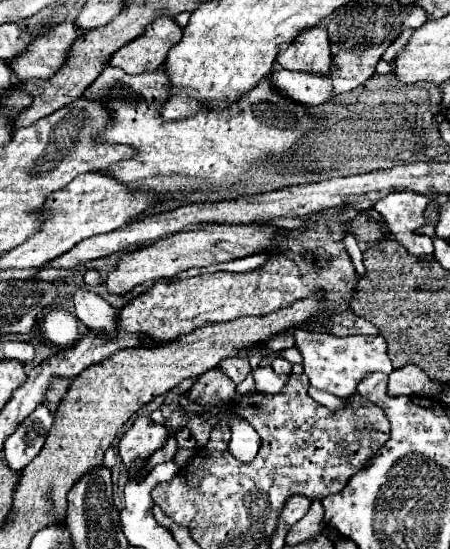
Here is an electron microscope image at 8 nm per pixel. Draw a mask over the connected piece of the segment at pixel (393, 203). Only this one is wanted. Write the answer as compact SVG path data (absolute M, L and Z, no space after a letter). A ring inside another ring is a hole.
M401 191L401 193L387 195L385 199L379 199L373 205L373 209L383 215L393 237L401 237L401 235L413 233L415 229L425 225L423 211L429 201L431 201L431 197L417 195L411 191Z

